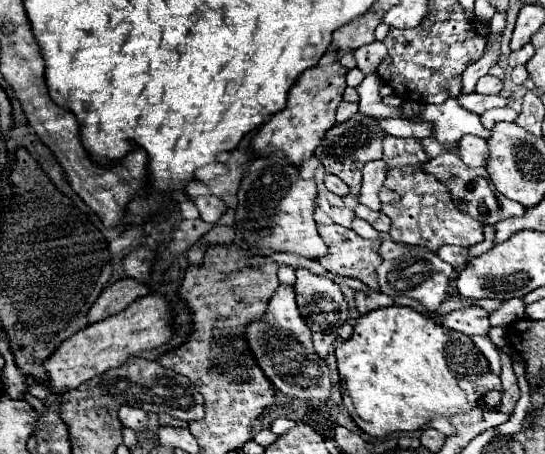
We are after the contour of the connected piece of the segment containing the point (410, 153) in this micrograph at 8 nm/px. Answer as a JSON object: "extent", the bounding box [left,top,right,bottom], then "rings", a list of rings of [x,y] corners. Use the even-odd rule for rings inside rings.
{"extent":[381,137,483,251],"rings":[[[387,137],[383,141],[383,159],[391,167],[385,179],[385,187],[397,191],[401,197],[397,203],[381,207],[381,211],[391,219],[389,235],[393,241],[405,245],[423,245],[429,247],[431,251],[437,251],[441,245],[471,247],[483,241],[483,225],[473,217],[467,217],[467,213],[455,209],[447,187],[437,183],[433,175],[427,175],[419,169],[421,163],[427,161],[427,155],[423,153],[417,139]]]}

